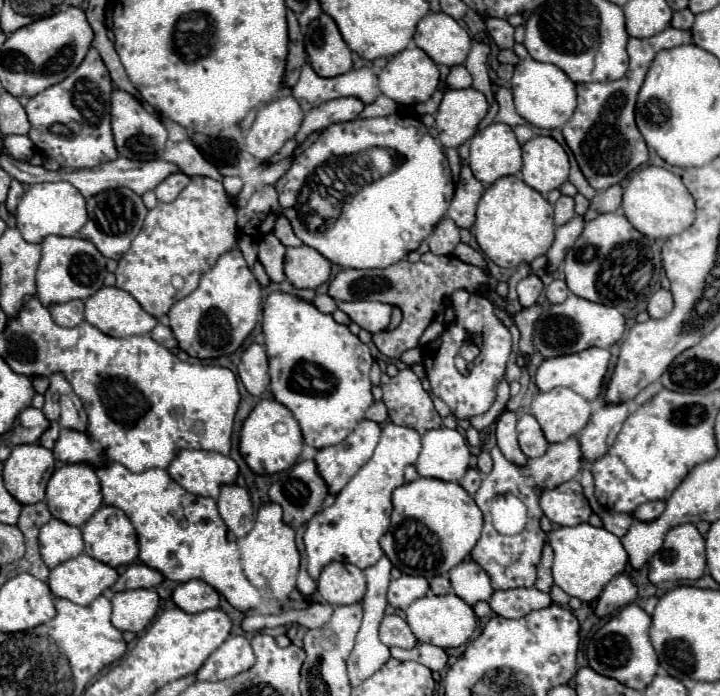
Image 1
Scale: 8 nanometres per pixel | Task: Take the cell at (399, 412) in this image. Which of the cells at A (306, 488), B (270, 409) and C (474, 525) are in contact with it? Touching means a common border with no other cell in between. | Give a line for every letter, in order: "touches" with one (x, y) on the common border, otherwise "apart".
A: apart
B: apart
C: apart

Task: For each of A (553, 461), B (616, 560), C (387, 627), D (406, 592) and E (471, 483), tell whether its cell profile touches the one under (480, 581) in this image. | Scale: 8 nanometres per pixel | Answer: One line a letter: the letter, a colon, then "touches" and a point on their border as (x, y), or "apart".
A: touches (483, 571)
B: apart
C: apart
D: apart
E: apart

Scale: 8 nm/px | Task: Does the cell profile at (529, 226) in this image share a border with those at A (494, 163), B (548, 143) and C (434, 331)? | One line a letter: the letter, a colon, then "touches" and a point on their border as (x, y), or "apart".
A: touches (502, 177)
B: touches (531, 187)
C: apart

